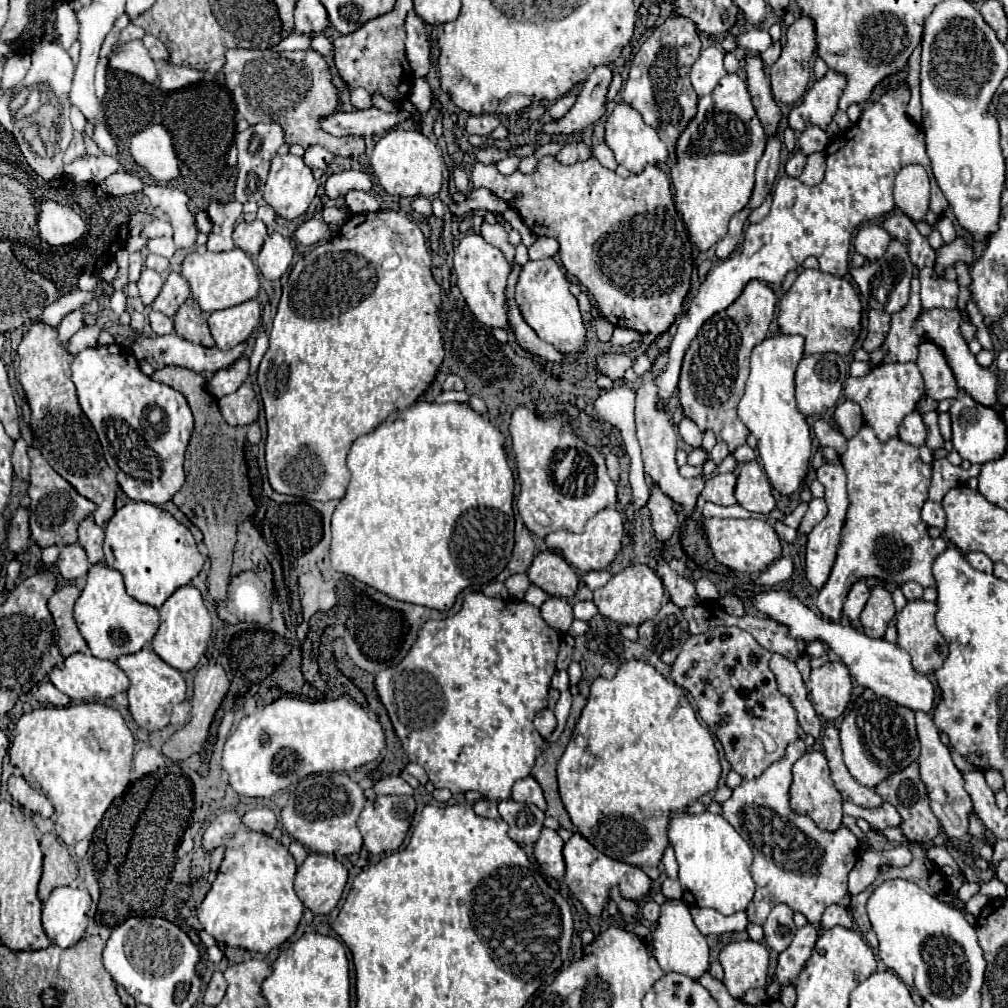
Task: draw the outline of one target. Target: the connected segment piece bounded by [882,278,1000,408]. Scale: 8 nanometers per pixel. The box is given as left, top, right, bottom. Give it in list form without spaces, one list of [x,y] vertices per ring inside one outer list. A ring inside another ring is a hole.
[[[912,278],[910,282],[910,300],[908,304],[900,310],[892,314],[890,320],[890,330],[886,334],[886,340],[882,344],[882,348],[888,350],[888,354],[884,356],[884,364],[886,362],[916,362],[918,358],[918,342],[934,342],[948,360],[948,366],[952,368],[952,374],[956,378],[956,384],[960,390],[966,390],[966,394],[970,394],[978,404],[988,406],[988,408],[996,408],[1000,406],[998,402],[998,380],[996,374],[984,366],[980,366],[976,362],[976,356],[970,352],[968,342],[964,340],[962,332],[960,332],[960,312],[956,318],[956,310],[942,310],[942,308],[934,308],[934,310],[924,310],[920,304],[920,284],[918,278]]]

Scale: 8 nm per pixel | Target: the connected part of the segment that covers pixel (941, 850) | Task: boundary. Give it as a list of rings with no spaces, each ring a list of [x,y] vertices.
[[[932,846],[932,848],[928,848],[928,858],[930,858],[936,866],[950,866],[955,872],[960,872],[964,878],[964,882],[966,882],[964,872],[955,860],[952,860],[952,856],[948,854],[948,850],[946,850],[944,846]]]

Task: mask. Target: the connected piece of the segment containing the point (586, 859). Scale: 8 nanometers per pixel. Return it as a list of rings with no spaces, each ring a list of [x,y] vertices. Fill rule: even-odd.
[[[574,834],[564,844],[564,862],[566,862],[564,880],[570,888],[570,892],[584,904],[588,914],[600,914],[602,912],[602,908],[608,900],[610,886],[614,886],[614,884],[618,884],[622,896],[630,898],[630,900],[642,900],[650,892],[650,878],[642,870],[604,856],[592,844],[588,844],[580,834]]]

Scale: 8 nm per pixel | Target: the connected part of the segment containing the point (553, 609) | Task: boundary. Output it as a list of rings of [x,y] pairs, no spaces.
[[[550,596],[542,606],[540,606],[540,614],[546,620],[546,624],[558,632],[568,632],[568,628],[572,626],[572,606],[556,596]]]

